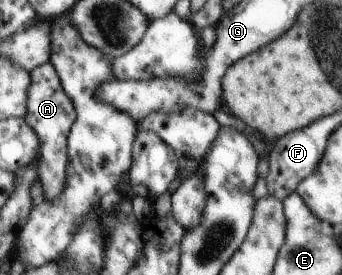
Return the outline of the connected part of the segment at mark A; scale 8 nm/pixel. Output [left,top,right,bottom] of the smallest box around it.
[24,60,77,200]

